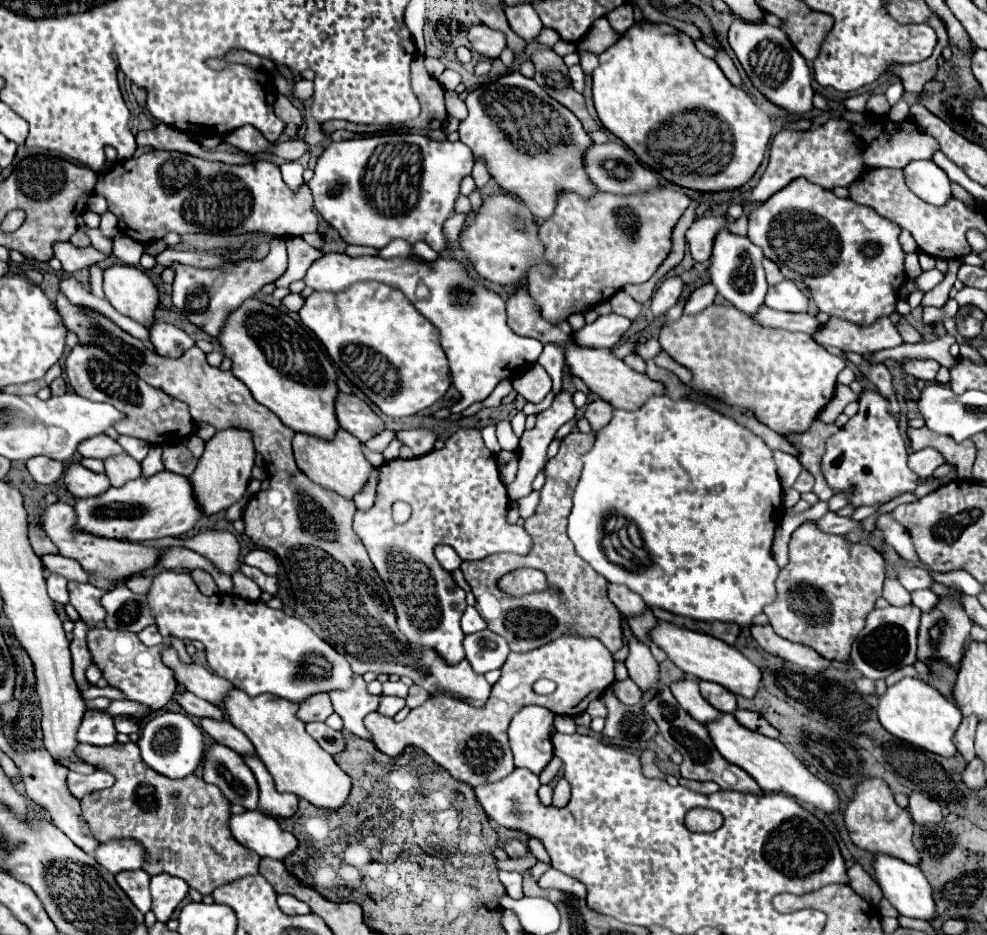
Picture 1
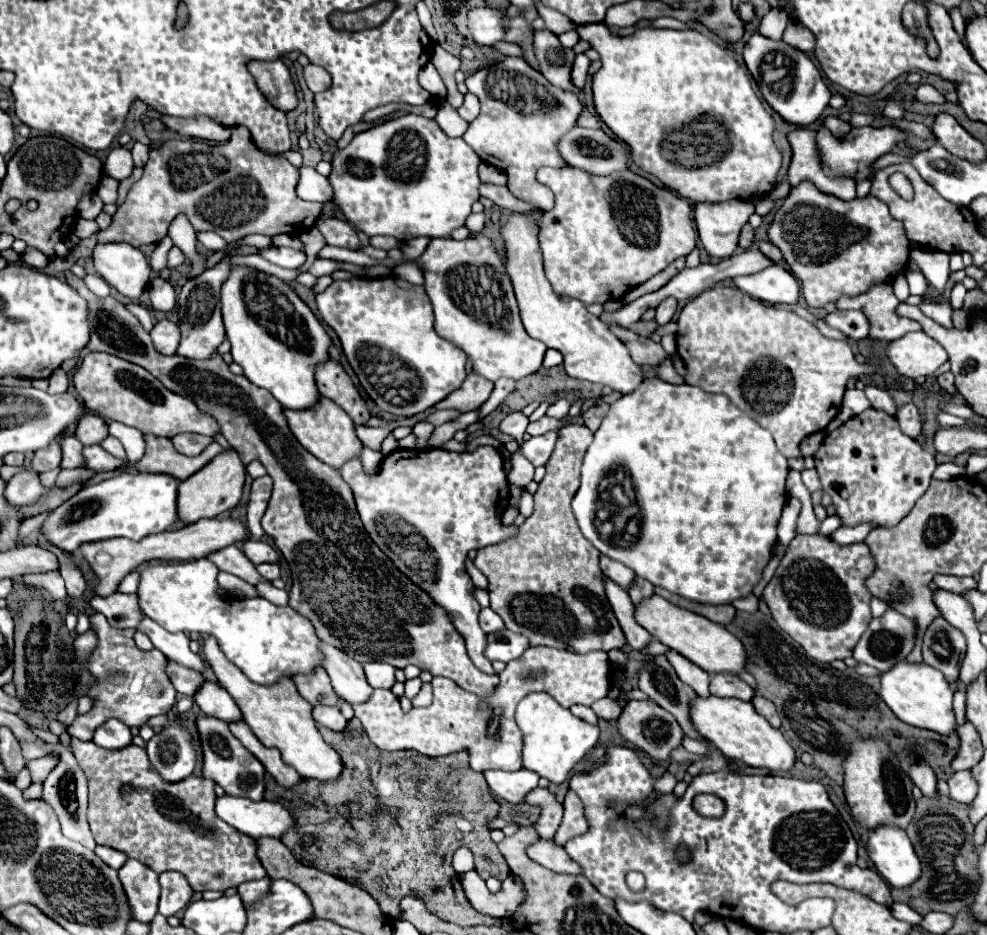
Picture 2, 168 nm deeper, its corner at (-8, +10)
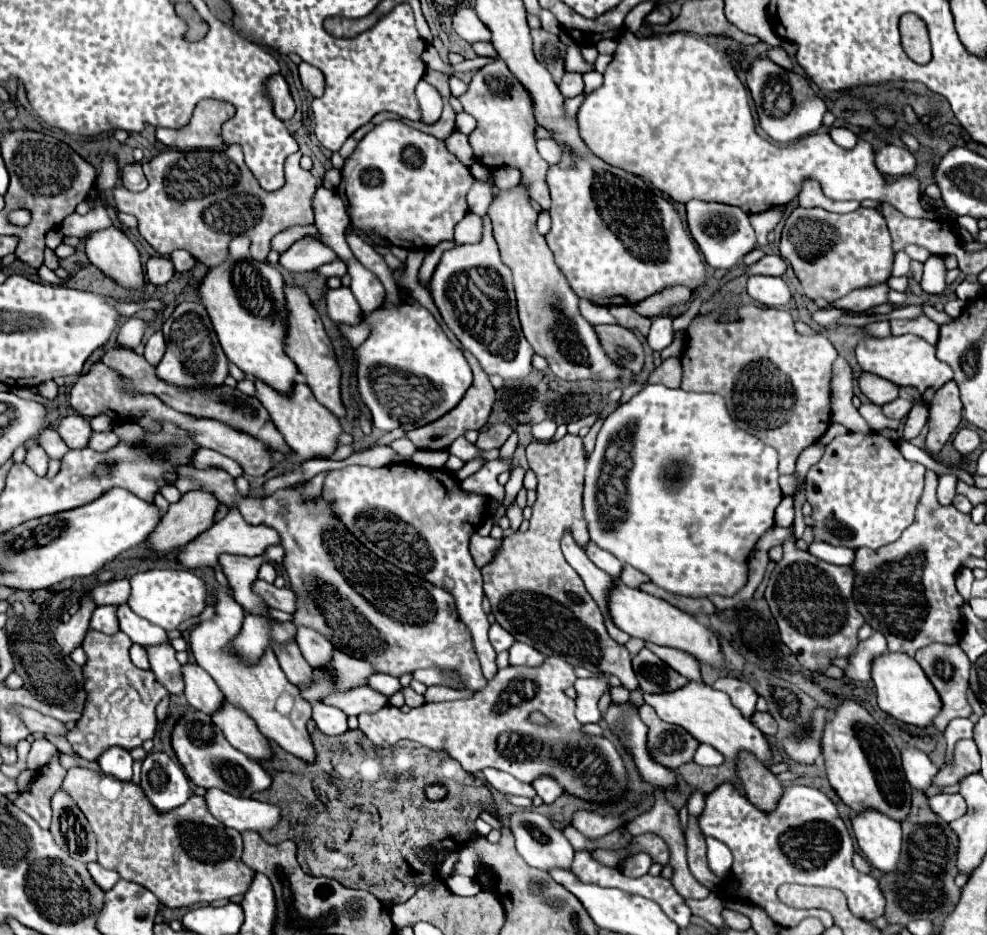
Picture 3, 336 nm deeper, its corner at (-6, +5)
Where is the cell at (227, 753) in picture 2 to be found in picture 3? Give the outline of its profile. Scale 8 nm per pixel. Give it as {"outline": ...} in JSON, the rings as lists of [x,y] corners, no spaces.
{"outline":[[[186,710],[182,718],[172,728],[172,750],[176,754],[176,760],[184,768],[186,776],[202,788],[220,788],[234,796],[250,798],[258,790],[266,790],[272,784],[270,774],[260,766],[254,764],[248,756],[242,756],[234,746],[228,744],[222,730],[218,730],[208,714],[202,714],[198,710]]]}

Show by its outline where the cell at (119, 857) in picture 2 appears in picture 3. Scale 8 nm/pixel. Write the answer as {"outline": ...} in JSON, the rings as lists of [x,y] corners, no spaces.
{"outline":[[[90,862],[86,868],[88,868],[92,880],[98,884],[98,888],[102,888],[102,892],[108,892],[108,890],[116,884],[116,880],[120,878],[118,872],[106,870],[106,868],[102,868],[102,866],[96,864],[96,862]]]}

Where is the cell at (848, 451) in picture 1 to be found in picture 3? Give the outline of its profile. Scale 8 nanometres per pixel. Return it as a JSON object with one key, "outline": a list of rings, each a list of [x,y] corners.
{"outline":[[[872,432],[870,436],[864,436],[864,434],[844,434],[844,436],[836,436],[824,450],[824,456],[818,464],[814,464],[806,476],[806,500],[808,504],[812,506],[812,530],[814,530],[814,540],[820,540],[820,542],[828,542],[832,546],[846,546],[846,548],[852,548],[852,550],[858,550],[862,546],[866,548],[874,548],[878,550],[880,546],[886,546],[886,544],[892,544],[894,540],[900,538],[900,534],[904,532],[904,528],[914,520],[914,510],[916,510],[916,504],[922,496],[922,488],[924,488],[924,472],[926,468],[918,462],[908,462],[896,448],[896,444],[876,432]]]}

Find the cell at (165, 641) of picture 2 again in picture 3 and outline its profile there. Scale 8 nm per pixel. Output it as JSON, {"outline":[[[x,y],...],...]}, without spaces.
{"outline":[[[120,604],[120,606],[118,606],[118,624],[120,624],[120,630],[122,630],[134,644],[150,646],[150,644],[168,642],[166,630],[162,630],[160,626],[150,624],[148,620],[140,618],[138,614],[134,614],[128,604]]]}

